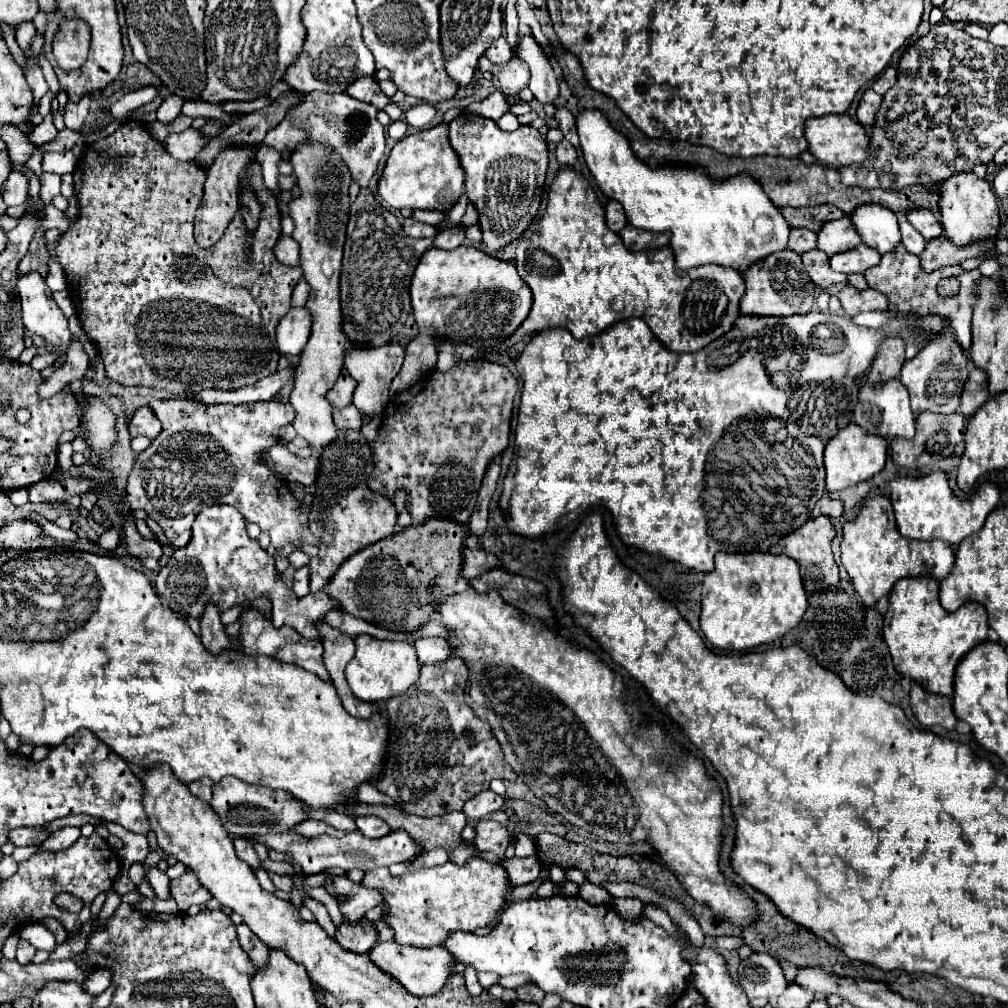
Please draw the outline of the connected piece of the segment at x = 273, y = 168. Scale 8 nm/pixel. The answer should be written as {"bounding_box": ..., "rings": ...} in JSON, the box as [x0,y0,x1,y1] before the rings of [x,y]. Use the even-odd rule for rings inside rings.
{"bounding_box":[256,143,282,195],"rings":[[[266,143],[258,145],[256,149],[256,163],[262,167],[262,177],[264,177],[264,185],[278,195],[278,161],[282,159],[282,155],[278,151],[274,151],[272,147],[266,147]]]}

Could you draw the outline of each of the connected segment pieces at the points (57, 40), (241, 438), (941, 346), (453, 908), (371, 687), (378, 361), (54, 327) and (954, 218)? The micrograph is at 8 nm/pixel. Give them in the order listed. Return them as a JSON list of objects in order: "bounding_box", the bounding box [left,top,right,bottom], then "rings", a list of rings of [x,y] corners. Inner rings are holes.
[{"bounding_box":[52,19,90,71],"rings":[[[82,19],[64,21],[52,43],[52,51],[56,57],[58,67],[64,71],[74,71],[76,67],[82,67],[90,49],[90,27]]]},{"bounding_box":[126,399,320,557],"rings":[[[170,399],[170,401],[150,401],[148,407],[162,421],[162,433],[150,443],[150,447],[138,455],[134,469],[128,477],[126,499],[132,509],[146,511],[164,531],[168,541],[180,549],[190,543],[192,531],[192,499],[198,501],[198,507],[208,507],[210,503],[226,503],[238,507],[246,523],[256,523],[264,533],[270,535],[276,555],[288,557],[294,551],[300,551],[302,545],[320,545],[320,541],[308,529],[310,505],[298,501],[288,483],[280,479],[268,463],[268,451],[280,443],[280,427],[294,421],[294,409],[290,403],[280,401],[262,401],[262,403],[242,403],[242,405],[198,405],[188,399]]]},{"bounding_box":[900,333,968,415],"rings":[[[950,333],[932,339],[924,349],[918,351],[916,357],[908,359],[900,371],[900,381],[910,391],[910,405],[916,415],[922,411],[946,415],[956,413],[966,379],[968,379],[968,353],[962,351],[962,347]]]},{"bounding_box":[362,857,512,947],"rings":[[[478,857],[470,859],[466,865],[448,861],[438,867],[406,873],[404,877],[392,876],[387,867],[376,868],[366,873],[362,885],[382,891],[388,905],[386,923],[396,931],[396,943],[414,947],[442,945],[454,931],[496,927],[512,889],[506,871],[500,865]]]},{"bounding_box":[346,635,420,701],"rings":[[[358,635],[354,639],[356,655],[346,665],[346,681],[352,693],[360,701],[386,701],[394,695],[402,695],[408,691],[410,685],[418,681],[420,663],[416,659],[416,651],[410,643],[404,641],[380,641],[370,635]]]},{"bounding_box":[344,345,404,419],"rings":[[[386,345],[386,347],[378,347],[378,349],[352,349],[352,347],[348,349],[344,367],[350,373],[350,377],[356,381],[352,405],[356,405],[356,409],[360,413],[364,413],[366,419],[374,419],[374,417],[382,415],[384,405],[390,399],[390,383],[398,375],[402,361],[404,361],[404,347]]]},{"bounding_box":[18,273,72,361],"rings":[[[30,273],[18,279],[18,295],[22,301],[22,321],[24,327],[32,333],[44,339],[44,349],[48,353],[52,353],[56,357],[56,361],[60,357],[64,357],[68,353],[68,347],[72,343],[72,333],[68,329],[68,319],[62,315],[60,307],[54,303],[52,299],[52,291],[48,289],[48,285],[44,283],[44,279],[38,273]]]},{"bounding_box":[936,173,1000,247],"rings":[[[960,173],[942,181],[942,185],[938,185],[936,191],[940,195],[938,199],[940,223],[944,227],[944,233],[954,245],[964,247],[974,241],[986,241],[986,239],[996,237],[998,227],[1000,227],[998,197],[994,195],[986,179],[980,179],[974,173]]]}]

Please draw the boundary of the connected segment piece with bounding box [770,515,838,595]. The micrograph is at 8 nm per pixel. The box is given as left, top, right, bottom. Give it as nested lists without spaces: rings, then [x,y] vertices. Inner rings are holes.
[[[820,515],[816,519],[810,519],[806,525],[802,525],[794,533],[782,537],[774,547],[770,547],[770,553],[774,553],[774,555],[782,553],[782,555],[792,557],[800,565],[802,581],[804,581],[808,595],[816,595],[816,593],[822,593],[838,583],[838,565],[836,565],[836,561],[832,557],[832,549],[830,549],[834,535],[836,535],[836,531],[834,531],[830,517]]]

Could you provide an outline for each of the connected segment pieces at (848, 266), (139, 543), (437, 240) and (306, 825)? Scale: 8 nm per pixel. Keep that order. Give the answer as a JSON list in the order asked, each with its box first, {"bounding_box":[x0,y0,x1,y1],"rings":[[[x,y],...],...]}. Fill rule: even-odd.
[{"bounding_box":[830,243,880,273],"rings":[[[860,243],[860,247],[854,247],[854,251],[844,251],[836,253],[830,257],[830,265],[834,271],[840,273],[864,273],[870,267],[876,267],[880,263],[880,253],[874,251],[872,247],[866,247]]]},{"bounding_box":[122,513,162,559],"rings":[[[124,513],[124,523],[122,523],[122,531],[124,531],[124,539],[126,539],[126,549],[132,557],[136,559],[144,559],[144,557],[154,557],[160,559],[162,557],[162,545],[156,539],[146,539],[136,531],[134,525],[134,517]]]},{"bounding_box":[434,225,466,249],"rings":[[[456,225],[456,227],[444,229],[444,231],[440,231],[436,235],[434,237],[434,247],[438,247],[438,249],[456,249],[464,241],[466,241],[466,227],[464,225]]]},{"bounding_box":[294,819,344,837],"rings":[[[308,819],[308,821],[298,823],[298,827],[294,827],[294,831],[298,831],[298,835],[302,835],[302,837],[318,837],[318,835],[324,835],[324,833],[334,835],[334,837],[342,837],[342,835],[344,835],[342,831],[332,829],[332,827],[328,827],[326,823],[314,821],[314,819]]]}]

